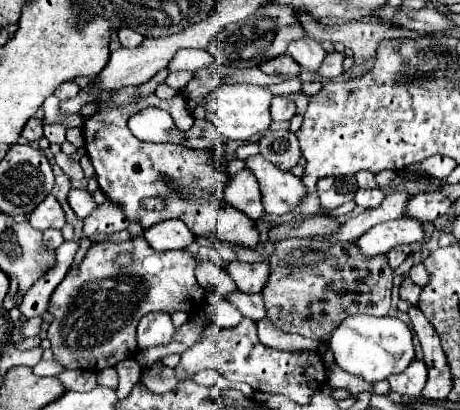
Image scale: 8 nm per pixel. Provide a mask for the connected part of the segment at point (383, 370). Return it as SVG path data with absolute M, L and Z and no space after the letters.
M369 315L347 317L331 333L329 349L335 355L335 363L343 371L361 377L367 383L383 381L389 375L401 373L415 359L413 333L411 333L409 325L405 325L401 319L395 319L395 317L389 317L389 315L387 317L369 317Z

